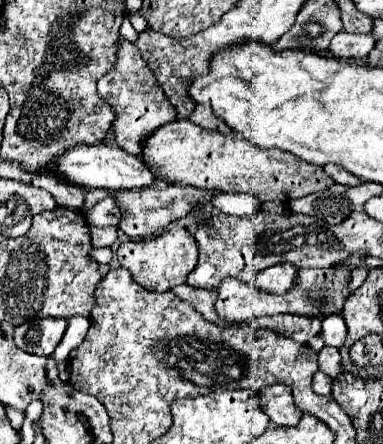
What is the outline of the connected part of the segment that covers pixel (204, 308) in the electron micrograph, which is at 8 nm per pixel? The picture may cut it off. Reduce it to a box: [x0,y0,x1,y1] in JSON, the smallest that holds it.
[172,284,236,326]

